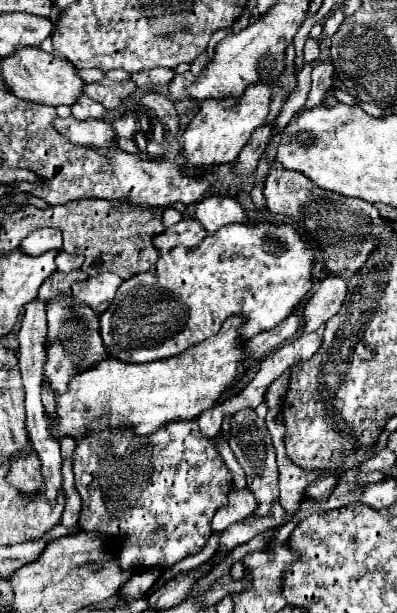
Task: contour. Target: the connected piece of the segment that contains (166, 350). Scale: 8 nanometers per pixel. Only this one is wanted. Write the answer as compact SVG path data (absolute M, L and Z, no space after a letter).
M227 224L215 234L209 234L199 246L177 246L161 254L151 270L125 280L109 310L101 316L101 338L111 358L123 362L153 362L175 356L193 344L207 340L219 332L219 326L231 314L247 316L245 338L253 338L261 330L269 330L285 320L293 308L313 286L315 256L301 234L289 224Z

